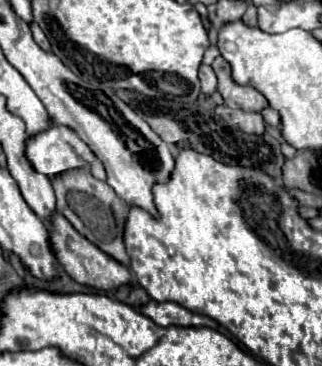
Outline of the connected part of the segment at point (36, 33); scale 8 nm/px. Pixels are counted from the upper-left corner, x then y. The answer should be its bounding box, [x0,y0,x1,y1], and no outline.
[31,21,51,51]

